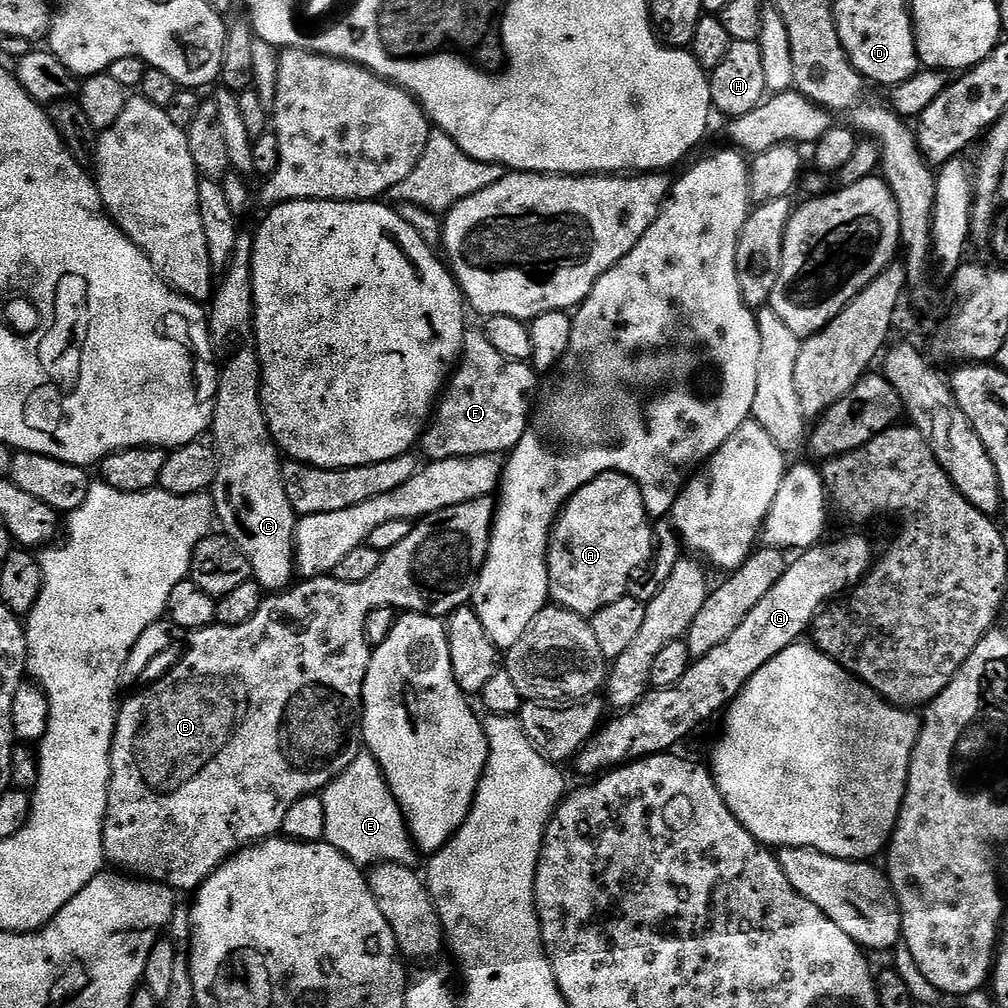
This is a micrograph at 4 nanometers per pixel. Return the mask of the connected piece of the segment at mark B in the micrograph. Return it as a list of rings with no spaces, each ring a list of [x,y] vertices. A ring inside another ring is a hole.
[[[491,499],[462,502],[462,506],[450,506],[446,510],[438,510],[434,514],[417,520],[412,525],[410,534],[394,546],[394,550],[383,553],[370,578],[362,582],[338,582],[335,576],[315,576],[313,580],[301,579],[295,586],[281,590],[275,594],[265,595],[262,606],[258,606],[258,614],[250,618],[250,622],[242,622],[238,626],[226,626],[215,623],[210,628],[197,632],[189,632],[183,637],[185,652],[176,656],[165,667],[163,674],[149,678],[135,685],[139,692],[148,690],[150,683],[154,686],[166,684],[176,686],[176,690],[168,690],[168,694],[134,694],[136,706],[128,706],[126,710],[116,713],[116,732],[112,735],[112,753],[110,754],[110,778],[108,779],[108,812],[104,816],[104,859],[109,865],[123,870],[136,878],[154,880],[158,884],[166,884],[173,890],[191,893],[199,889],[208,879],[213,868],[235,856],[241,848],[258,844],[262,840],[275,837],[281,831],[283,818],[294,803],[303,796],[323,793],[328,783],[350,762],[354,762],[357,754],[355,747],[348,748],[352,735],[357,735],[362,705],[364,702],[364,683],[368,667],[372,661],[373,649],[366,642],[366,618],[379,608],[394,608],[431,614],[437,618],[447,618],[454,610],[465,607],[471,601],[472,591],[476,585],[476,576],[488,553],[488,542],[492,537],[492,518],[494,504]]]

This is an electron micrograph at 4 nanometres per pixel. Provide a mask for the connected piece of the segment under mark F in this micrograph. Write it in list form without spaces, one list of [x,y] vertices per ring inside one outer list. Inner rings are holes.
[[[469,327],[464,334],[464,351],[461,352],[460,359],[451,373],[450,379],[447,381],[438,403],[435,405],[434,422],[429,423],[425,427],[418,441],[419,451],[424,451],[428,455],[427,459],[429,461],[445,460],[451,456],[454,458],[466,458],[467,456],[496,456],[511,453],[512,449],[518,446],[520,439],[524,437],[524,431],[528,429],[529,423],[533,419],[534,403],[532,404],[532,399],[536,396],[536,379],[538,379],[538,373],[532,367],[531,363],[522,360],[511,360],[510,358],[506,358],[506,354],[498,354],[498,350],[494,350],[493,344],[490,343],[490,338],[486,338],[486,334],[479,327]]]

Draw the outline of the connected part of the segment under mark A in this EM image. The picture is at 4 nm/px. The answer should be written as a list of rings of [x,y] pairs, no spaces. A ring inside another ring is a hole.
[[[604,472],[566,501],[548,537],[548,594],[553,605],[591,618],[602,606],[627,596],[630,574],[640,571],[652,559],[654,524],[651,519],[648,521],[650,509],[644,504],[644,494],[625,472]]]

